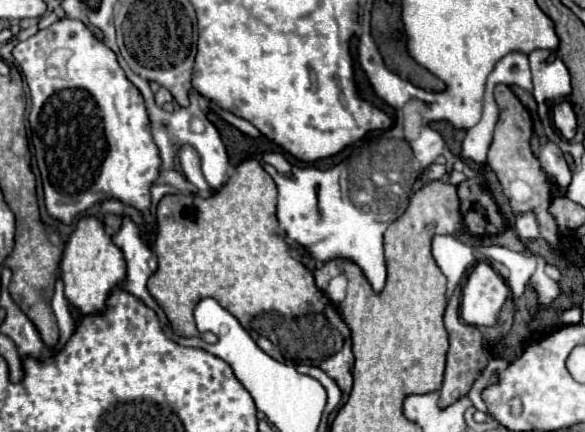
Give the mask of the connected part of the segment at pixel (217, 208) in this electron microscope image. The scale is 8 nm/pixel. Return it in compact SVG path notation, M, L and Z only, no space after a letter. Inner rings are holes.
M255 159L241 163L235 169L233 177L209 199L201 199L197 195L163 197L157 207L157 239L155 239L155 255L159 261L159 269L147 283L149 293L163 307L165 315L169 311L169 321L171 321L173 331L183 337L194 337L200 334L195 325L193 309L205 297L217 299L227 311L231 311L241 321L241 325L245 329L251 329L249 327L251 319L263 311L277 311L291 319L309 315L311 311L315 311L315 313L327 311L329 315L325 315L325 317L337 331L341 331L341 335L345 337L345 345L337 355L323 359L315 365L319 369L323 369L331 379L335 379L335 383L339 383L339 387L343 391L343 401L345 401L349 397L349 391L353 385L353 373L351 373L353 355L351 355L349 329L341 321L341 317L337 317L331 303L317 289L313 273L291 255L291 249L285 241L285 231L279 227L279 221L275 217L275 205L277 205L275 181Z

